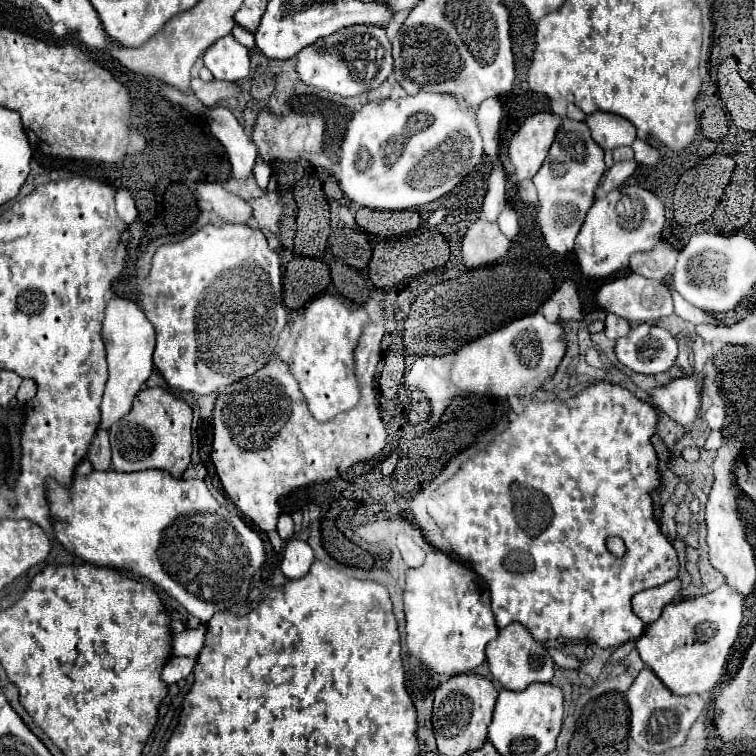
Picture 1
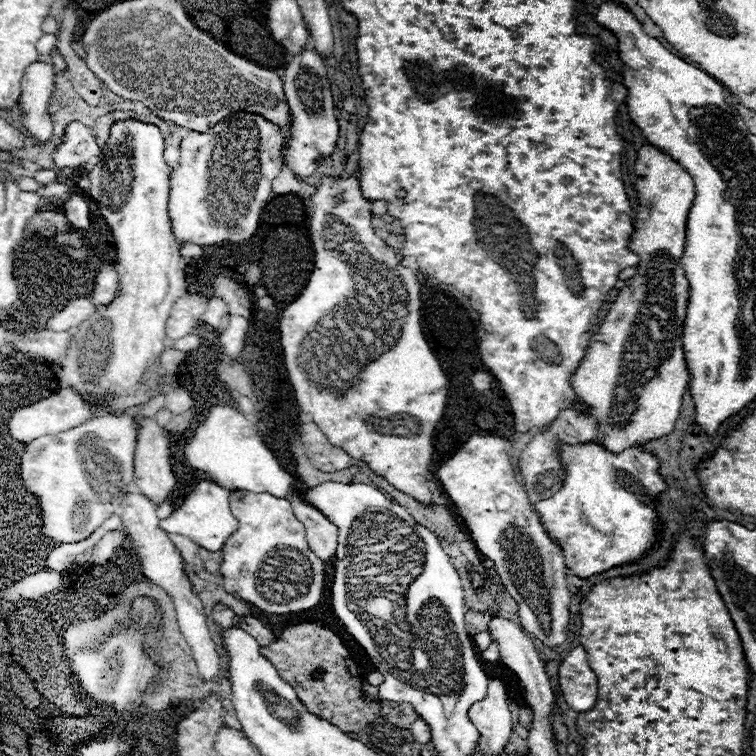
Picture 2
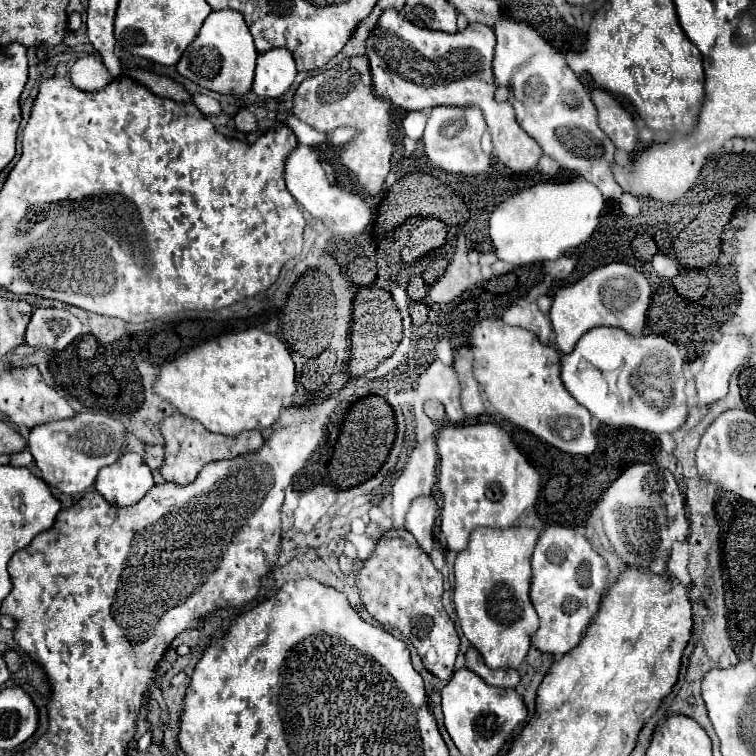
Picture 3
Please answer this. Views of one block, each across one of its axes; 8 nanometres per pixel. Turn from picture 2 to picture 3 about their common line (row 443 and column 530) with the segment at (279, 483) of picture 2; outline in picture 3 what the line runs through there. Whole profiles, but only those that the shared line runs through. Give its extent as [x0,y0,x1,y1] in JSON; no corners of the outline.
[490,178,604,266]

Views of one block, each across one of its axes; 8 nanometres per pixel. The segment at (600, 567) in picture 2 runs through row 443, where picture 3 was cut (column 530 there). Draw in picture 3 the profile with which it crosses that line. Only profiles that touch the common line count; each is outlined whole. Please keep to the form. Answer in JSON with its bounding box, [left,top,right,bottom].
[530,526,606,658]

